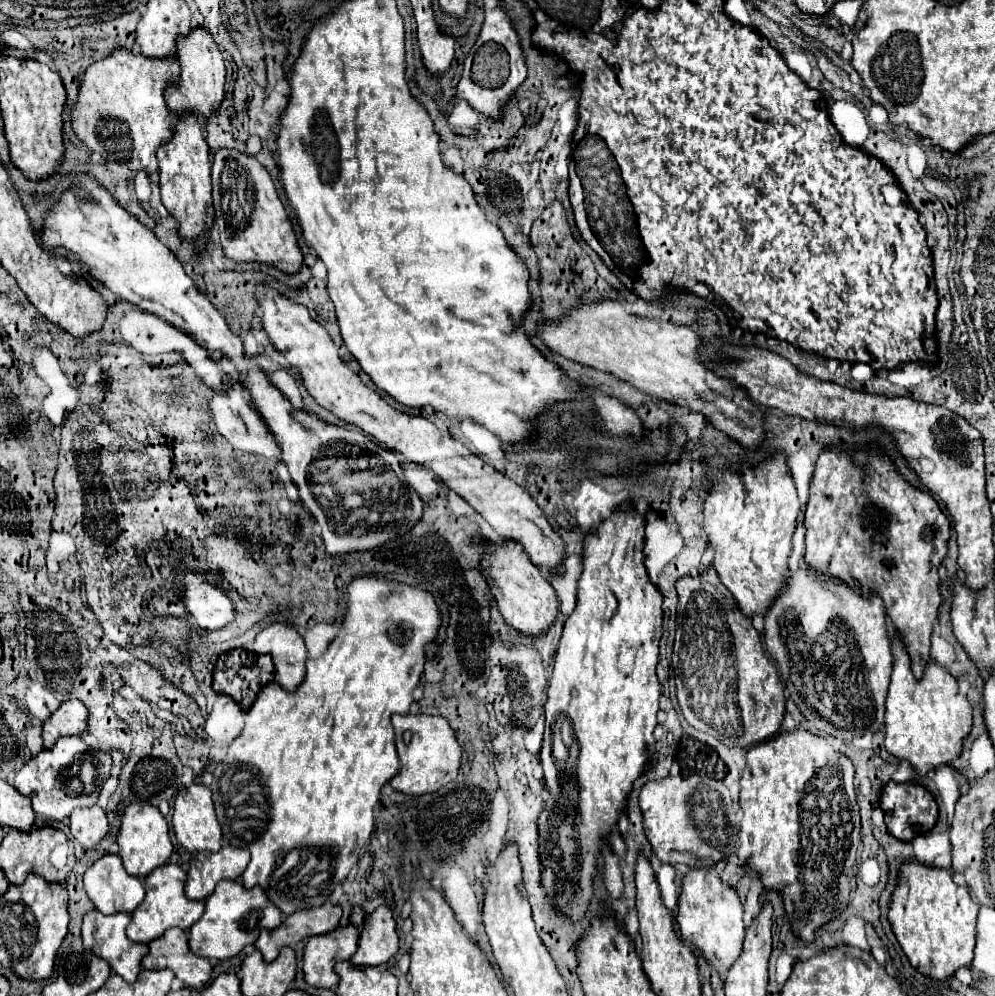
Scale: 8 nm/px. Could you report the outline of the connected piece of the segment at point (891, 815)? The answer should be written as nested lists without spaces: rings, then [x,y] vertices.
[[[887,782],[887,786],[883,788],[879,806],[885,814],[885,826],[887,830],[899,838],[899,840],[913,840],[915,836],[921,834],[929,834],[933,830],[933,826],[937,824],[937,804],[935,798],[929,794],[927,788],[923,788],[921,784],[913,784],[913,782]]]

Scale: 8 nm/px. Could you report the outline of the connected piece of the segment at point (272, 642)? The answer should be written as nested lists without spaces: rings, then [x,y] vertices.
[[[275,622],[261,630],[255,638],[257,654],[271,654],[277,682],[283,690],[295,690],[305,676],[307,648],[299,632],[283,622]]]

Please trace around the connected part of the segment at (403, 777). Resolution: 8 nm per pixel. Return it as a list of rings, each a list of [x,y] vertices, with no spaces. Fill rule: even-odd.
[[[395,714],[391,716],[391,724],[395,732],[399,734],[399,758],[401,758],[401,770],[397,776],[391,778],[391,786],[403,794],[429,794],[437,792],[441,786],[447,782],[455,780],[459,764],[461,764],[461,746],[455,740],[455,732],[449,726],[447,718],[443,716],[427,716],[427,714]],[[409,730],[411,732],[411,742],[405,744],[401,742],[401,734]]]

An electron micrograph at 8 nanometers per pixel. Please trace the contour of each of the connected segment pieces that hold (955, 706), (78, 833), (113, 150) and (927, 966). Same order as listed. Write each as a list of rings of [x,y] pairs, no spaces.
[[[899,632],[891,638],[891,654],[893,674],[885,702],[885,748],[893,756],[909,760],[919,774],[927,774],[939,764],[951,764],[961,752],[971,728],[971,704],[967,696],[959,694],[957,680],[935,660],[925,664],[923,678],[917,680],[911,672],[911,658],[899,640]]]
[[[99,806],[77,808],[69,820],[71,834],[83,848],[93,848],[109,830],[107,814]]]
[[[115,48],[107,58],[93,62],[81,76],[81,86],[77,94],[77,102],[71,106],[71,124],[73,132],[83,140],[91,152],[99,152],[107,162],[125,164],[129,170],[157,170],[155,150],[167,142],[173,134],[173,116],[165,104],[163,88],[167,82],[175,82],[179,78],[179,64],[177,60],[155,60],[143,54],[135,54],[127,48]]]
[[[907,860],[899,866],[887,920],[911,966],[929,978],[945,980],[973,960],[977,910],[979,904],[971,900],[967,886],[953,882],[951,870]]]

